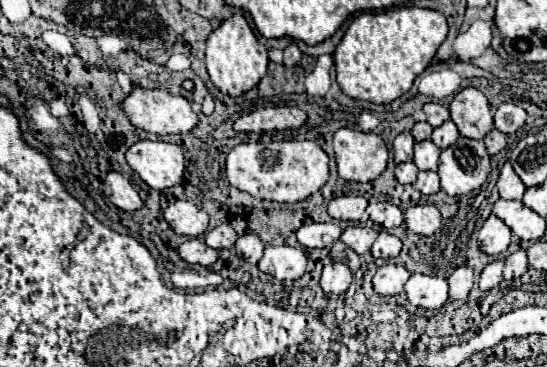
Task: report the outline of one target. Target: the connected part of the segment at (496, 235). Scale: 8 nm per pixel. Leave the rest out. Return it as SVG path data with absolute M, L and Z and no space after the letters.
M494 214L484 222L478 234L478 244L482 252L492 254L492 256L502 254L510 246L510 240L512 240L512 230L504 224L504 220L500 220Z

